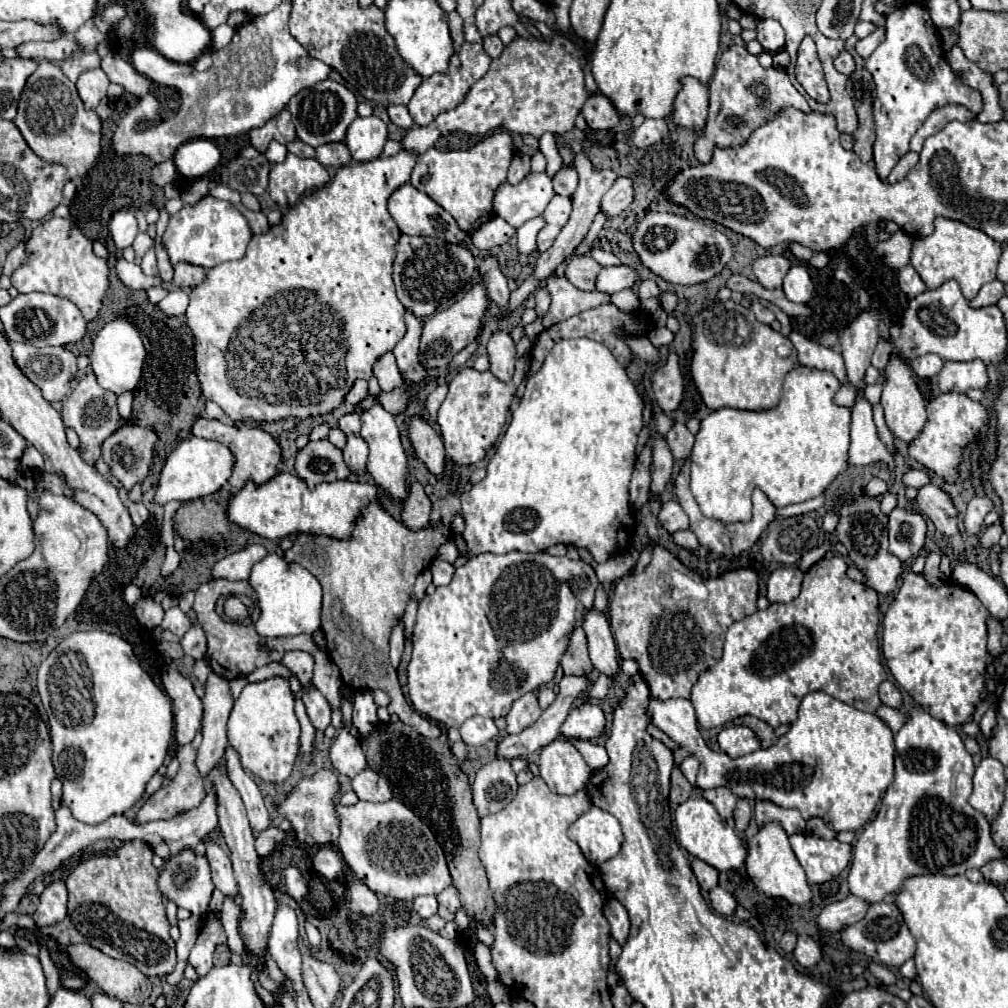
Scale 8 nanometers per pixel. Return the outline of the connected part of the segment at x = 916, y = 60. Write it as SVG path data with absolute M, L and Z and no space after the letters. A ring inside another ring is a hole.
M907 3L901 5L897 11L893 11L891 15L887 15L885 41L875 49L875 53L869 59L863 59L857 55L855 43L867 37L873 29L875 29L873 23L859 21L855 33L845 41L845 47L855 57L855 63L867 69L875 81L875 101L873 101L873 115L877 127L875 165L879 179L885 181L891 169L897 165L897 161L909 151L911 137L925 123L925 119L933 109L955 103L955 105L965 105L973 113L979 113L983 101L979 91L963 85L961 79L951 71L941 47L937 27L931 21L925 5ZM953 79L955 79L955 89L953 89Z

